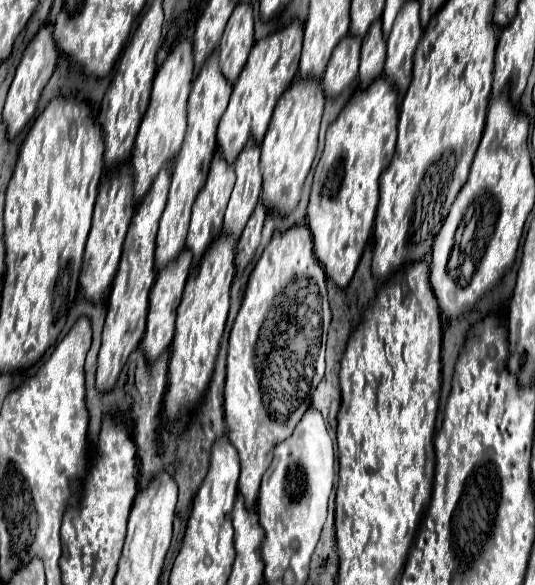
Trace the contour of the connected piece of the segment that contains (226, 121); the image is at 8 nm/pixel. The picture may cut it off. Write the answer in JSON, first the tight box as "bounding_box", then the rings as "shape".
{"bounding_box":[218,19,302,163],"shape":[[[294,19],[282,31],[276,31],[266,39],[256,41],[256,47],[252,47],[252,55],[248,55],[248,63],[244,65],[240,79],[234,83],[228,109],[218,125],[218,151],[224,155],[228,163],[236,161],[238,153],[242,151],[242,147],[250,137],[254,137],[256,143],[264,139],[278,97],[288,89],[298,71],[300,49],[302,49],[302,25],[298,19]]]}

